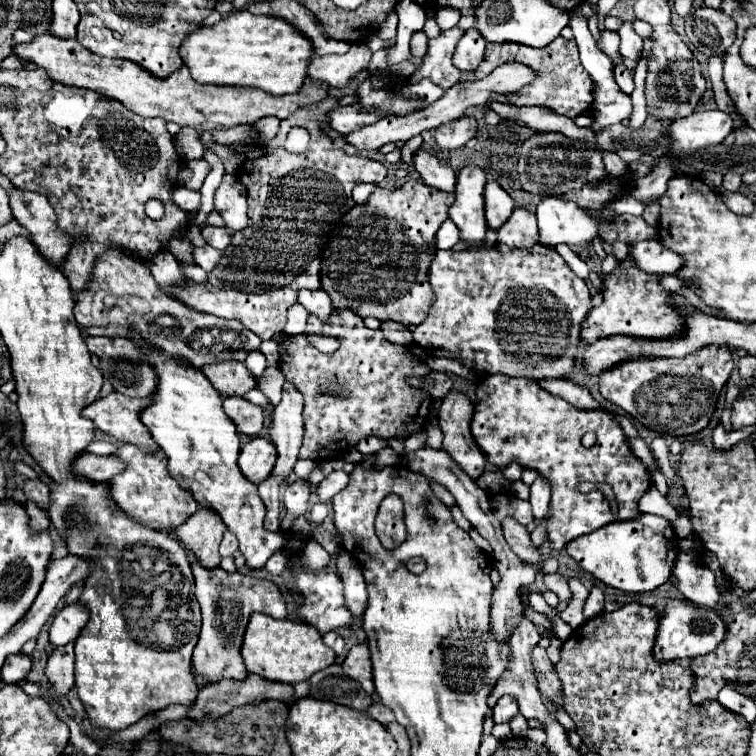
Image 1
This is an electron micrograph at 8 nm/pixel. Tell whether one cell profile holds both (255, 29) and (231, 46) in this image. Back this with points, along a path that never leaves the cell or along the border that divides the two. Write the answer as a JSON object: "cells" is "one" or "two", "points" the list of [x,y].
{"cells":"one","points":[[245,36]]}

